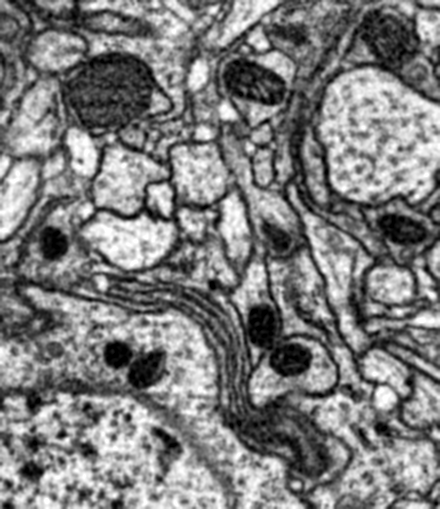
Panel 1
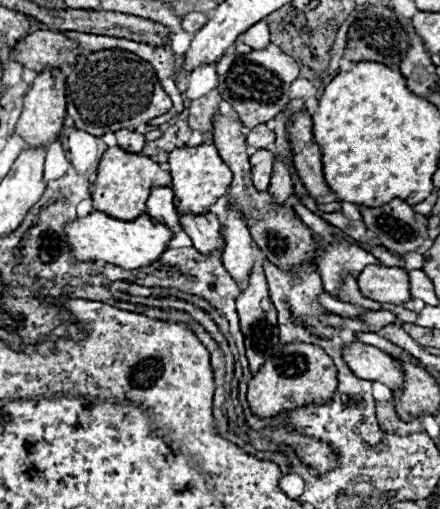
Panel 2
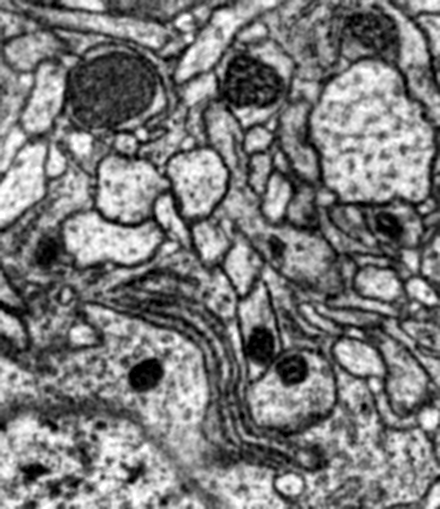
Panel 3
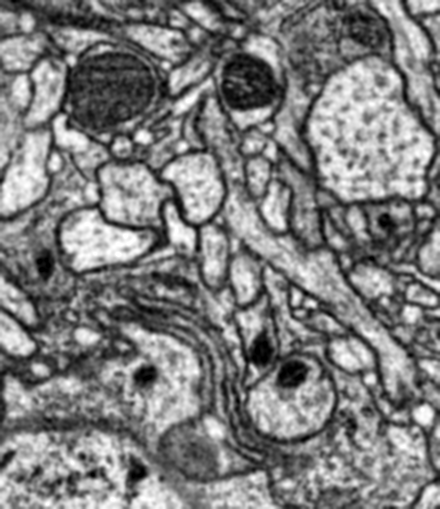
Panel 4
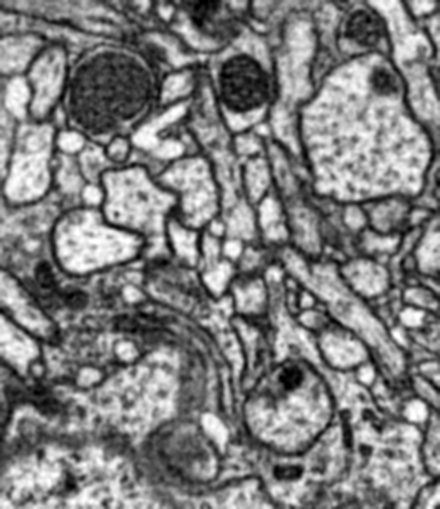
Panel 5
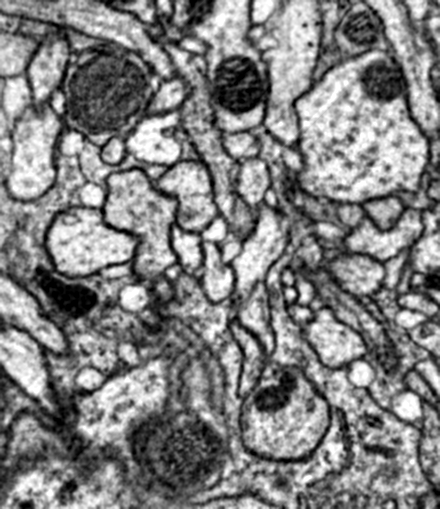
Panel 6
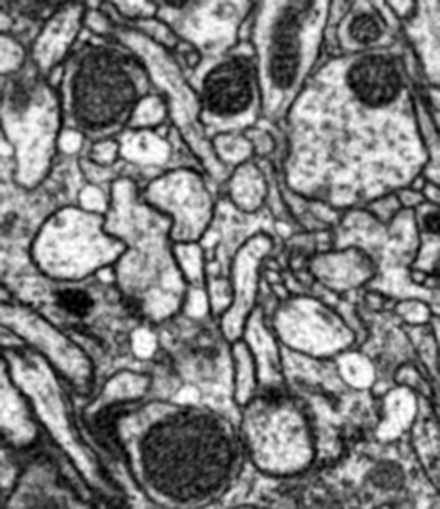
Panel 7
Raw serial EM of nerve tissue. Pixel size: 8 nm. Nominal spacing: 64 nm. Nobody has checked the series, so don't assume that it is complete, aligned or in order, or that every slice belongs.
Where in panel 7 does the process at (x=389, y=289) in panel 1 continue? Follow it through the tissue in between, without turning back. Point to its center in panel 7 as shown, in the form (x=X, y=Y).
(x=344, y=270)

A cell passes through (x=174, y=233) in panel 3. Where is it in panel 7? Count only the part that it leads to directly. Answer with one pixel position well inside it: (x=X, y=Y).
(x=190, y=257)

